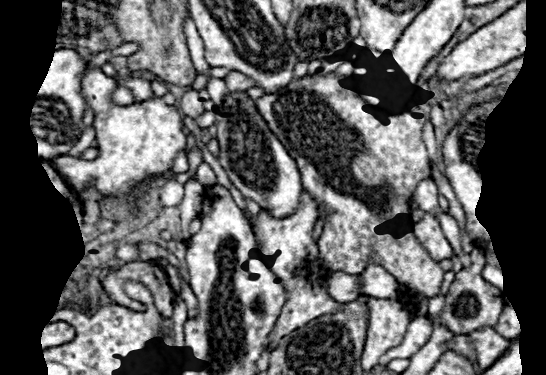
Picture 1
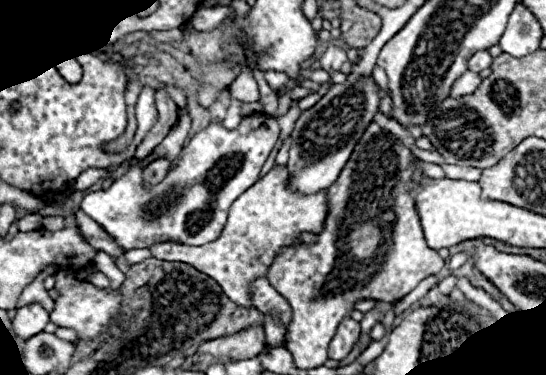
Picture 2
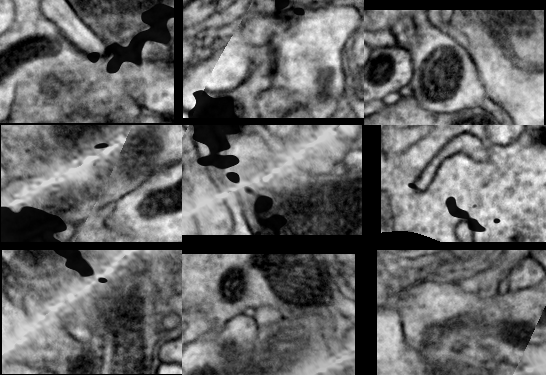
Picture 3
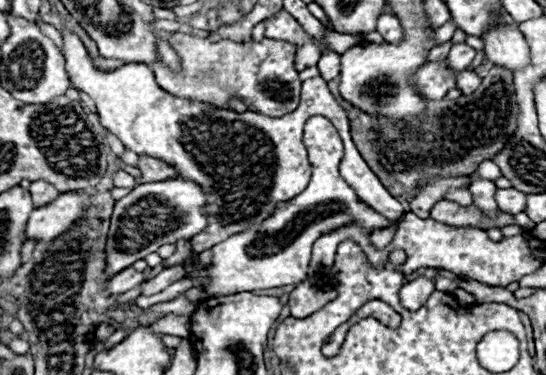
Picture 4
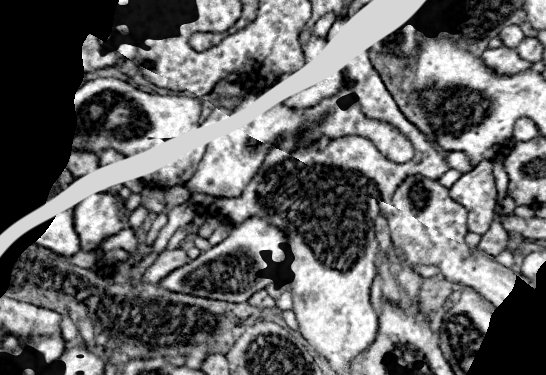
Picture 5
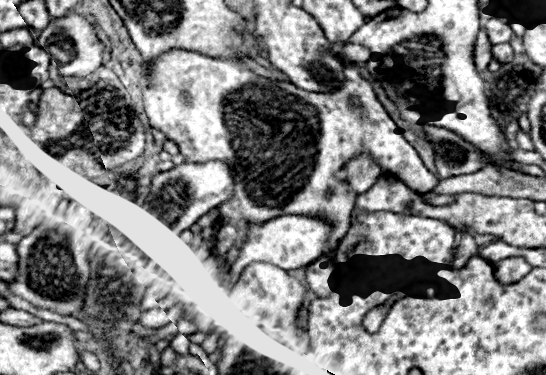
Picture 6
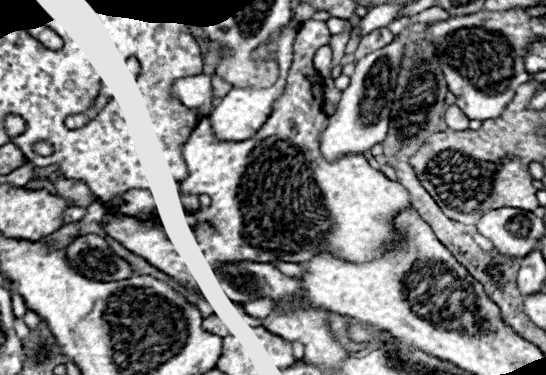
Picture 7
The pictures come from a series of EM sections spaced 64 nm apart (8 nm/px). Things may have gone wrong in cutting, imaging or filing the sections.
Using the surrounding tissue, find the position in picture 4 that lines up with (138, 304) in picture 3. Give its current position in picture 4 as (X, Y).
(71, 313)

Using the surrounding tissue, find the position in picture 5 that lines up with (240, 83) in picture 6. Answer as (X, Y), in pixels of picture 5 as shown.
(360, 256)

